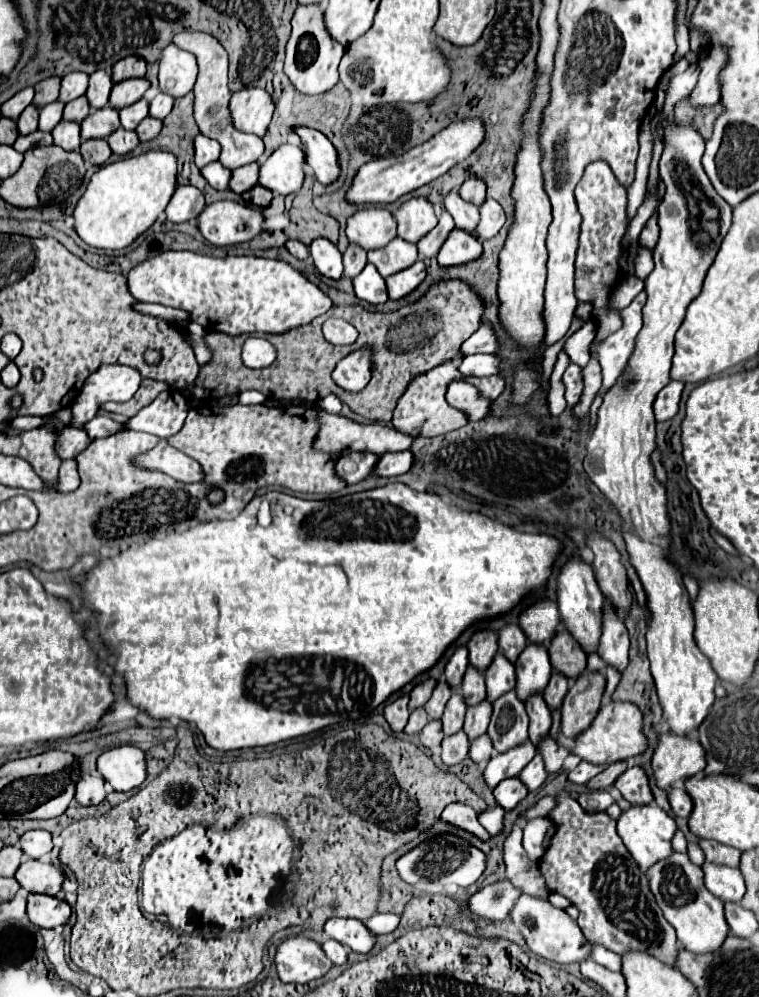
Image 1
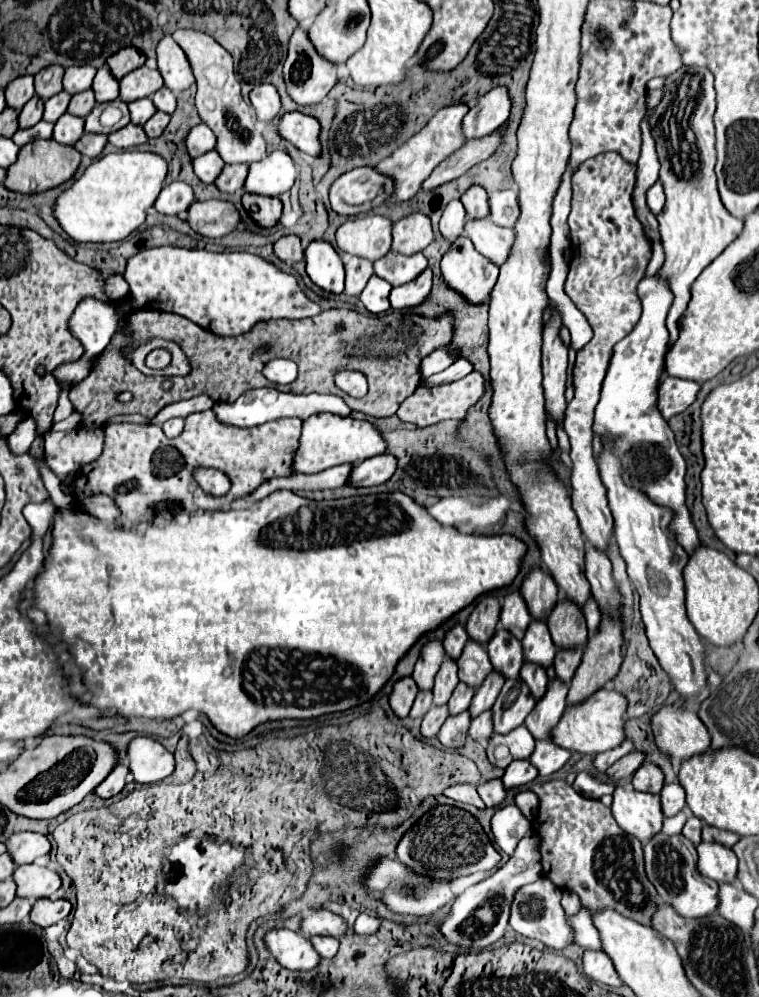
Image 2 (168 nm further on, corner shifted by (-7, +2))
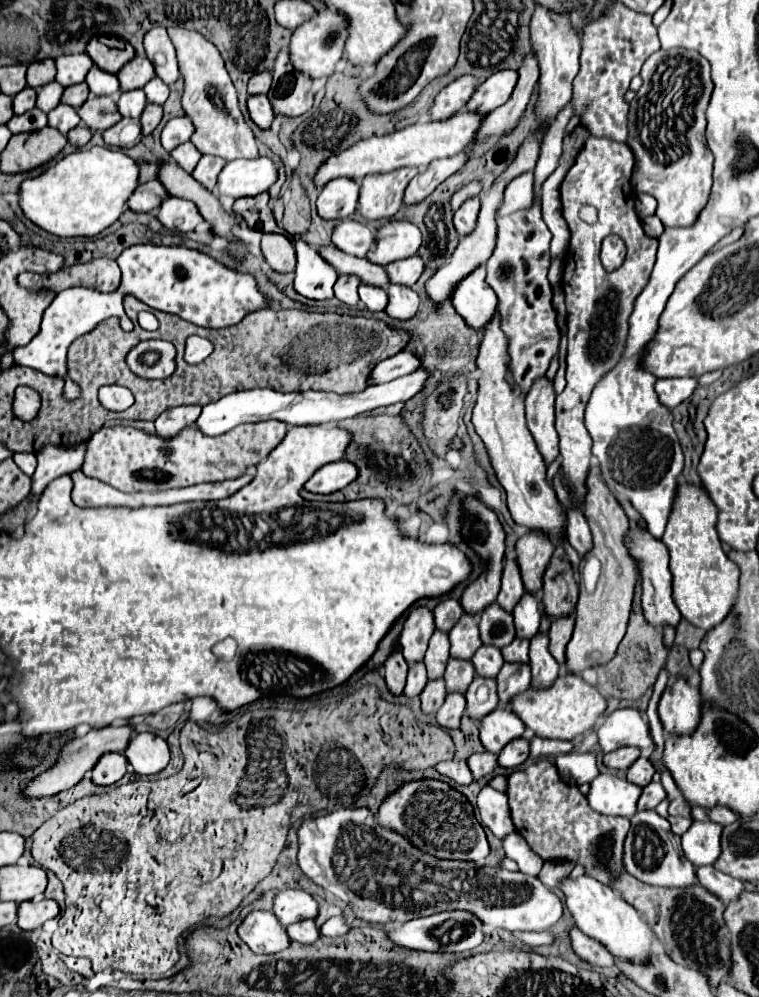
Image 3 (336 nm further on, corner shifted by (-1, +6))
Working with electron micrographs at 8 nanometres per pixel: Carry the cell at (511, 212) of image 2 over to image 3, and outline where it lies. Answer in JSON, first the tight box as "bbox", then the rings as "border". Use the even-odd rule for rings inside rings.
{"bbox":[498,170,534,216],"border":[[[530,170],[510,180],[502,198],[502,208],[498,208],[498,216],[508,216],[522,208],[528,208],[532,206],[532,200],[534,200],[534,172]]]}

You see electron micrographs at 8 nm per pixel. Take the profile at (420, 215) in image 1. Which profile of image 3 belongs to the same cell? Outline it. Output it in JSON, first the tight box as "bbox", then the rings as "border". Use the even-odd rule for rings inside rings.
{"bbox":[368,220,422,266],"border":[[[388,220],[380,226],[376,234],[376,250],[368,252],[368,260],[380,266],[388,262],[408,258],[418,252],[422,242],[422,234],[412,222],[406,220]]]}

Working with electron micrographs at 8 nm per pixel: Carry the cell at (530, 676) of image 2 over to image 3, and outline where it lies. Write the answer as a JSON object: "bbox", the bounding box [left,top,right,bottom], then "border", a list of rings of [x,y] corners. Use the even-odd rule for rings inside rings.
{"bbox":[502,638,528,664],"border":[[[516,638],[510,646],[502,650],[502,656],[506,662],[516,662],[516,664],[528,664],[528,640]]]}

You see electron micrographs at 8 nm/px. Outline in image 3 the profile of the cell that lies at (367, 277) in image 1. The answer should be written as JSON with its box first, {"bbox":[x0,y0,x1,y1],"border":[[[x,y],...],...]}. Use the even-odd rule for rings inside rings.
{"bbox":[358,284,388,312],"border":[[[360,284],[358,294],[370,312],[380,312],[388,304],[388,296],[386,296],[384,288],[370,288],[368,284]]]}

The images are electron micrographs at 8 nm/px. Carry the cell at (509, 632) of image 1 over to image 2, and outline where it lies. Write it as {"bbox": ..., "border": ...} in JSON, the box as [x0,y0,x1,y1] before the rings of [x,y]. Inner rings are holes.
{"bbox":[498,592,532,640],"border":[[[520,592],[506,594],[498,628],[506,628],[518,640],[522,640],[522,636],[524,636],[524,632],[526,632],[526,628],[528,628],[530,622],[532,622],[532,616],[530,616],[528,606],[526,606],[524,598],[520,596]]]}

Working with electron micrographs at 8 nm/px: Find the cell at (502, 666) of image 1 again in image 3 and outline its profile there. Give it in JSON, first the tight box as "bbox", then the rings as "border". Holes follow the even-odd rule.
{"bbox":[480,604,514,650],"border":[[[490,604],[480,614],[480,638],[482,644],[502,650],[506,644],[510,644],[510,640],[514,640],[512,616],[504,612],[498,604]]]}

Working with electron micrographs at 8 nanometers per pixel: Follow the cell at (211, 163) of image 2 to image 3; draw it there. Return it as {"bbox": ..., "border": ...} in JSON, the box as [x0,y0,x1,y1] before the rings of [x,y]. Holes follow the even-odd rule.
{"bbox":[170,142,202,174],"border":[[[190,142],[180,144],[180,146],[174,148],[170,154],[172,154],[172,158],[176,160],[176,164],[178,164],[180,168],[184,168],[188,174],[192,174],[194,164],[198,164],[198,156],[202,156],[202,152],[194,150],[194,146],[190,146]]]}

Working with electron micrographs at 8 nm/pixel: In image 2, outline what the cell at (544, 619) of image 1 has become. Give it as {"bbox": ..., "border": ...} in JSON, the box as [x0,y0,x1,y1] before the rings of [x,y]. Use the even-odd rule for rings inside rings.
{"bbox":[522,568,558,618],"border":[[[532,568],[522,582],[522,596],[534,618],[546,618],[552,604],[558,600],[558,586],[542,568]]]}

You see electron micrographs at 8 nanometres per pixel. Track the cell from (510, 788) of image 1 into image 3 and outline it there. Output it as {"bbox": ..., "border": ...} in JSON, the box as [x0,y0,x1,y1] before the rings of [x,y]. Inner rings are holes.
{"bbox":[498,738,530,770],"border":[[[524,738],[512,740],[512,742],[498,754],[498,764],[500,764],[502,768],[508,768],[508,770],[520,768],[520,766],[528,760],[528,752],[530,752],[528,740],[524,740]]]}

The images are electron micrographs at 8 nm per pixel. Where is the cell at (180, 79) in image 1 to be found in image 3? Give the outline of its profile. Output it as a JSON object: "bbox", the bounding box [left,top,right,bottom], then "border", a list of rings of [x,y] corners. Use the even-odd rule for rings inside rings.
{"bbox":[144,28,180,84],"border":[[[152,28],[144,36],[144,48],[148,54],[148,60],[154,64],[158,78],[164,84],[174,84],[180,78],[178,62],[176,62],[176,50],[172,40],[166,34],[166,28]]]}

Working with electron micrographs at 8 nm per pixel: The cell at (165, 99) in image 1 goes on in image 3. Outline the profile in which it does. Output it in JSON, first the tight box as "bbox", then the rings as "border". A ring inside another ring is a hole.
{"bbox":[142,78,168,106],"border":[[[152,78],[142,90],[146,92],[146,98],[152,104],[160,104],[162,106],[168,100],[168,86],[160,78]]]}

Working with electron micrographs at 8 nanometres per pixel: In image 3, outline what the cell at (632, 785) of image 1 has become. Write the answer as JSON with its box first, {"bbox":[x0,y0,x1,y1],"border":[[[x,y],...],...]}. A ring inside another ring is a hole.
{"bbox":[626,756,654,788],"border":[[[640,756],[640,758],[628,768],[628,772],[626,772],[626,780],[630,780],[632,784],[636,784],[636,786],[640,786],[640,788],[644,788],[646,784],[650,784],[652,776],[654,776],[654,766],[652,766],[650,760],[644,758],[644,756]]]}

